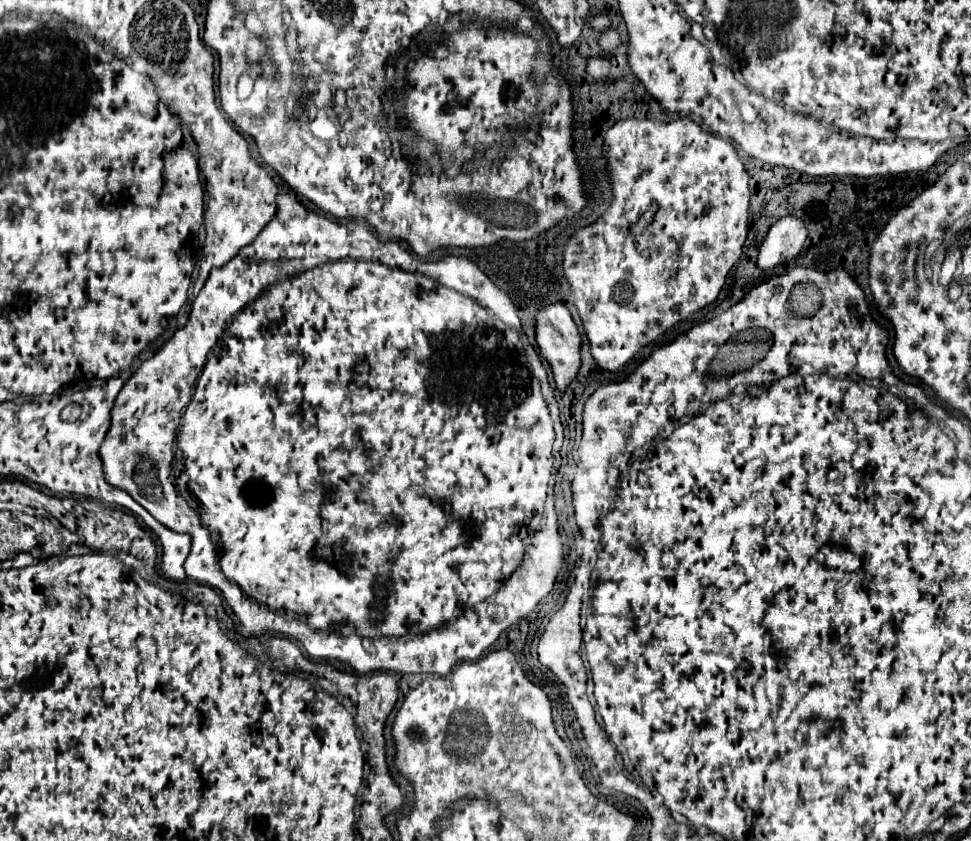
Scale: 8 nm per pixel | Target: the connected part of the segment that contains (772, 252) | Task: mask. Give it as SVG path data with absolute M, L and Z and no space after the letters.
M784 216L768 230L758 256L758 268L772 270L796 258L808 238L808 228L796 216Z

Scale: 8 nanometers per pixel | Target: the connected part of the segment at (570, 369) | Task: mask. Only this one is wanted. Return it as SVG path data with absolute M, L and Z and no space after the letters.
M552 304L552 306L546 306L538 312L538 316L536 316L536 340L538 340L540 354L548 360L548 364L552 368L556 390L560 394L564 394L566 388L570 386L570 382L576 378L576 374L580 370L580 362L582 362L582 356L580 356L582 338L580 338L578 326L574 324L574 320L564 304Z

